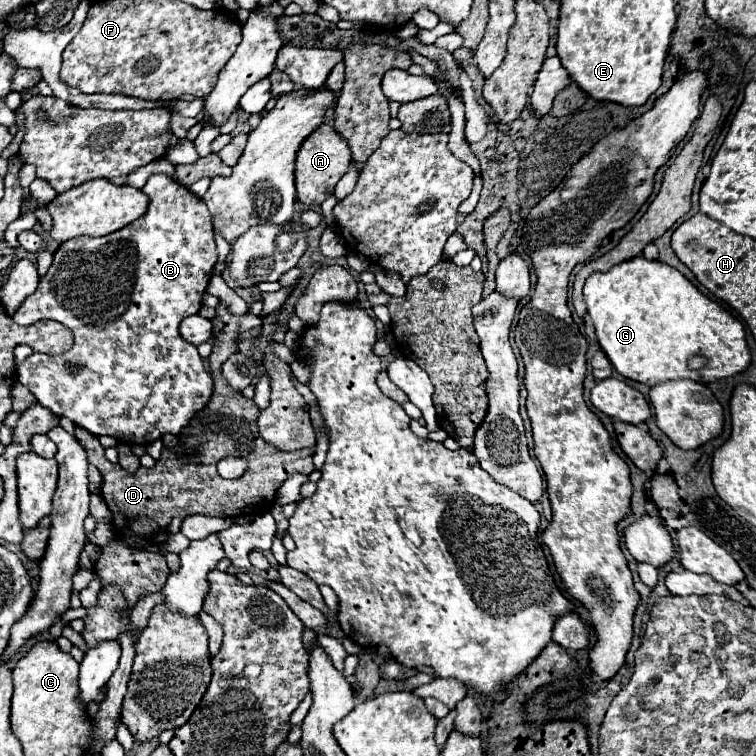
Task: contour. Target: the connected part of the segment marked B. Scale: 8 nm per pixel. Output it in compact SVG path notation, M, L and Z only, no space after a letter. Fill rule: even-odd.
M151 174L143 192L149 196L149 208L129 226L101 238L79 236L63 242L53 254L53 264L37 290L23 300L23 306L13 316L21 326L45 318L57 320L75 336L73 348L61 356L31 354L23 360L17 366L17 380L53 414L67 416L95 436L109 434L131 446L147 446L163 434L179 434L193 414L207 404L213 390L211 376L205 372L197 348L179 334L181 320L199 312L201 294L217 262L211 214L203 200L167 174ZM67 362L85 368L71 374L65 368Z

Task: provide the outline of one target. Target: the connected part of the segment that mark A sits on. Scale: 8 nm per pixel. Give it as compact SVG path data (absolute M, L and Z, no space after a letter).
M323 122L307 140L301 144L295 160L295 184L297 184L297 200L313 206L321 204L329 194L333 194L335 184L347 172L351 162L351 150L347 148L347 140L335 132L333 124Z

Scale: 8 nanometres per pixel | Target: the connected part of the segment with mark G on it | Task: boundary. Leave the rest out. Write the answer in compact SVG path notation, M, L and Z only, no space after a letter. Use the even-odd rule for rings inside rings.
M635 256L607 272L591 274L583 294L603 352L613 368L629 380L647 386L675 378L709 384L735 376L749 366L751 356L743 324L717 302L705 298L669 264ZM693 354L703 354L709 360L707 366L691 370L687 360Z

